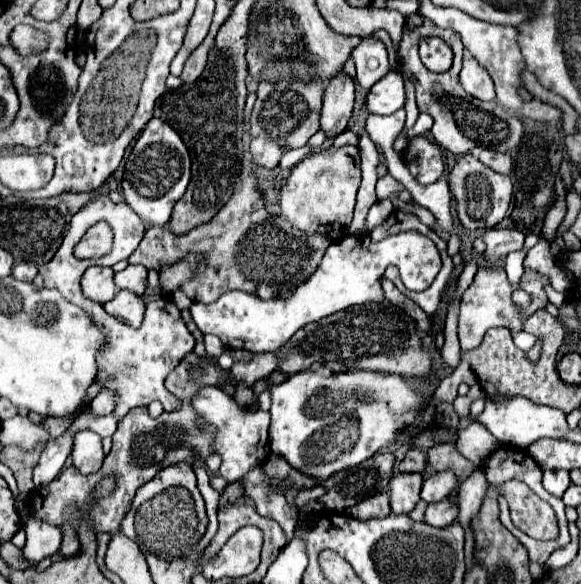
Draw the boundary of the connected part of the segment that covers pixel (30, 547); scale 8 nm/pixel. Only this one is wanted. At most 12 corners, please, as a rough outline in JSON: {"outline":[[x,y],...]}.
{"outline":[[33,518],[23,556],[31,564],[57,554],[61,530]]}

